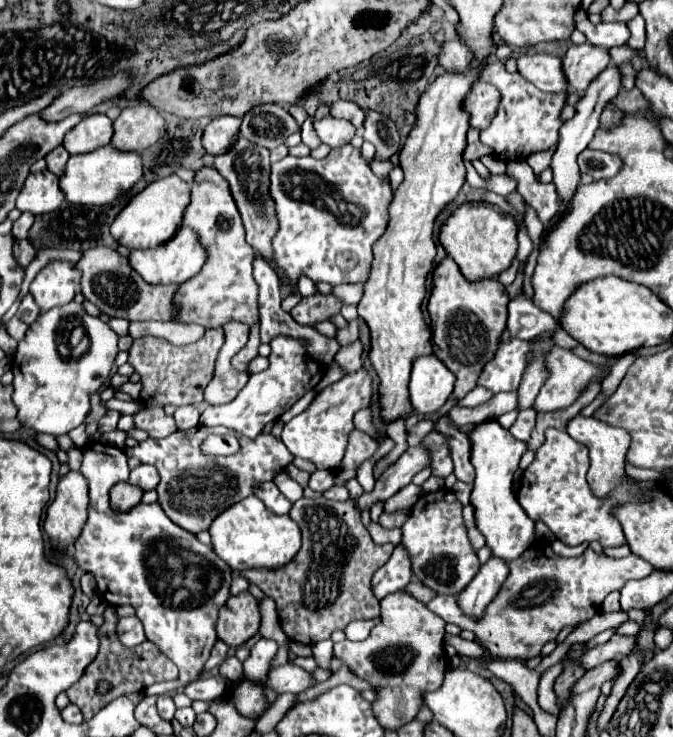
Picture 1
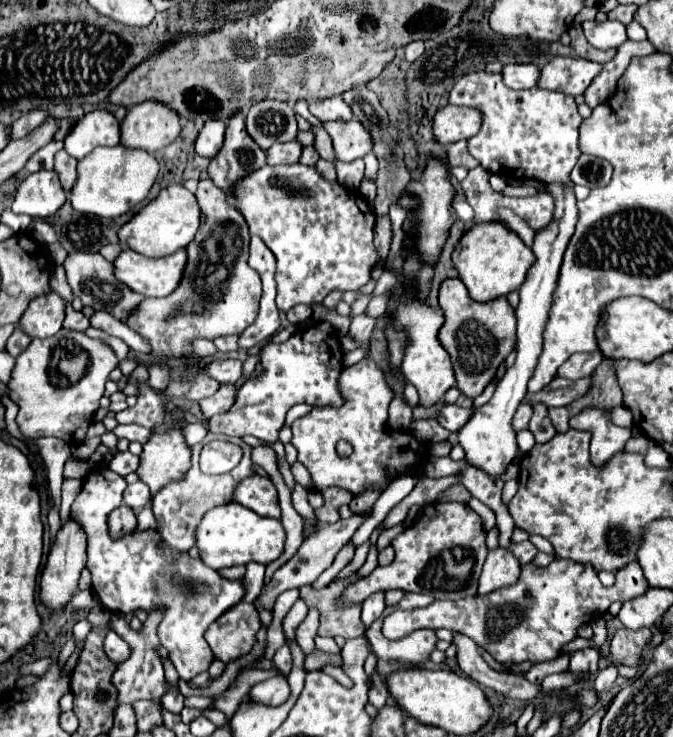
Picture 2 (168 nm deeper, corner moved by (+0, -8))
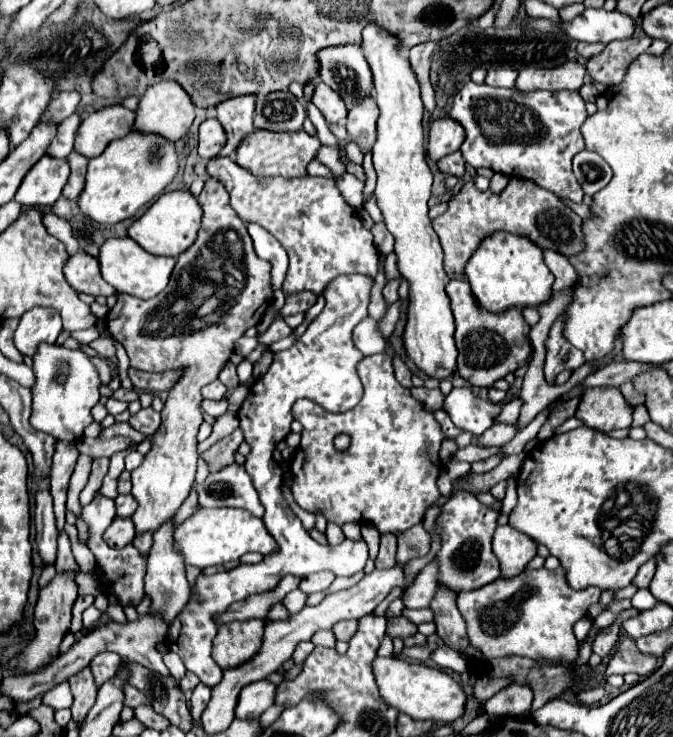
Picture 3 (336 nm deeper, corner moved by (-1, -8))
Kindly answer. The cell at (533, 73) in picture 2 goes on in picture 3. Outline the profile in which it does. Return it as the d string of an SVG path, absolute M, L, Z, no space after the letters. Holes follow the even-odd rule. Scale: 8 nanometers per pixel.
M501 66L501 68L491 68L485 76L485 84L489 86L503 86L503 88L513 88L517 78L517 70L509 68L509 66Z

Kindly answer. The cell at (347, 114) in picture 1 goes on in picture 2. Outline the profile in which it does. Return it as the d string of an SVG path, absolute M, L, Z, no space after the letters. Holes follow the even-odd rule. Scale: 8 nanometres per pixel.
M328 98L328 100L316 100L310 102L310 112L320 120L320 122L328 122L328 120L350 120L354 114L350 110L350 106L340 98Z

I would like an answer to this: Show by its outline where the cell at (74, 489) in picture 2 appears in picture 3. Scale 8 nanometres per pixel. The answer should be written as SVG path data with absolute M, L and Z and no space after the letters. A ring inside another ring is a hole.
M65 532L59 536L59 550L57 550L57 560L55 560L55 570L57 570L57 574L63 574L63 572L79 574L81 572L79 564L73 558L69 536Z

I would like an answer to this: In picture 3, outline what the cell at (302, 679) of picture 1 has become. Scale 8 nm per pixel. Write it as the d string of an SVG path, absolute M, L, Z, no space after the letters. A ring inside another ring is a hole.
M267 680L247 684L247 686L243 686L243 690L239 694L235 716L239 720L255 720L269 706L273 706L273 698L275 698L275 684L271 684Z

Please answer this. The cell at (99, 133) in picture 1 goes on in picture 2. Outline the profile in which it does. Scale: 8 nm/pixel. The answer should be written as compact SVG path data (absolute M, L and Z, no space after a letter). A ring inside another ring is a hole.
M94 110L80 118L64 140L64 150L82 160L98 146L116 146L120 142L120 124L108 110Z

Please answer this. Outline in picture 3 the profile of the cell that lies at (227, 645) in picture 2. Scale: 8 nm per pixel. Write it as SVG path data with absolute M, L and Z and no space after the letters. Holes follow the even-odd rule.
M245 620L223 624L213 638L213 660L225 670L239 666L261 648L263 620Z

